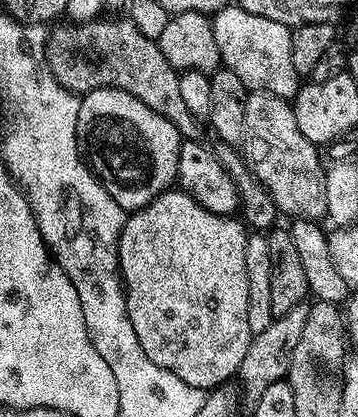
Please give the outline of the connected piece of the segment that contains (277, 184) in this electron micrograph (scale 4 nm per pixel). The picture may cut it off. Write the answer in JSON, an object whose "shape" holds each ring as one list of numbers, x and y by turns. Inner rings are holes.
{"shape":[[264,91,247,92,244,103,244,139,240,152,246,158,250,173,268,191,279,214,287,218,326,217,324,164,318,158,319,146,314,145,300,132,293,104,287,98]]}

